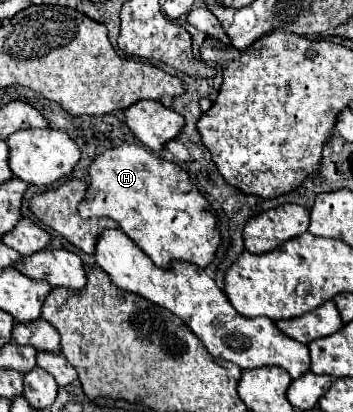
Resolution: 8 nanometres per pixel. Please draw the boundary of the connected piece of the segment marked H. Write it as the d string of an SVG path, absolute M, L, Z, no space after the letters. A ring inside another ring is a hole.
M119 143L117 147L105 149L101 155L93 159L87 169L89 187L79 203L81 217L111 217L119 223L119 227L135 241L135 245L145 251L157 267L167 267L171 259L181 259L195 263L199 267L207 267L213 261L215 249L221 243L221 235L215 223L215 217L209 213L211 207L207 199L199 193L199 189L189 181L189 175L175 163L155 157L149 149L137 143Z

